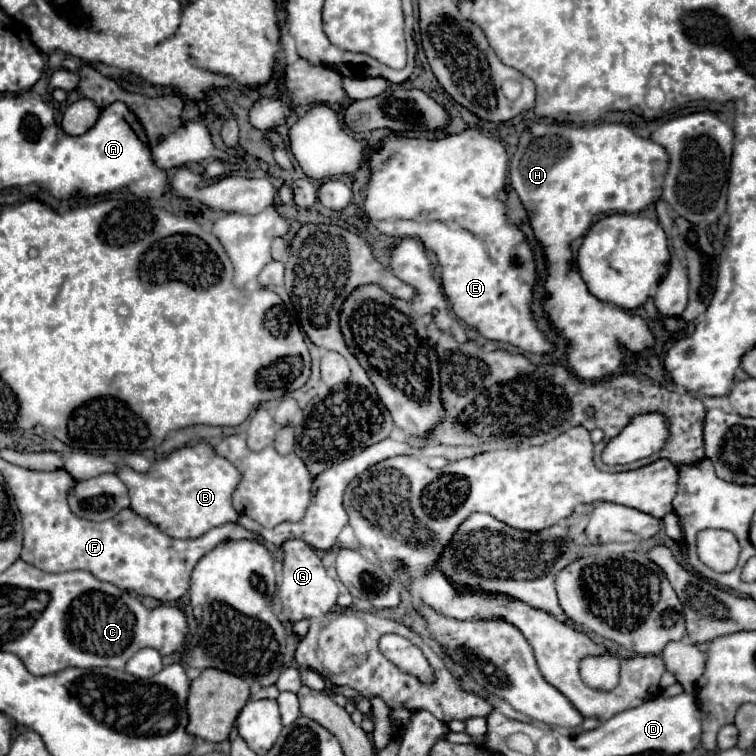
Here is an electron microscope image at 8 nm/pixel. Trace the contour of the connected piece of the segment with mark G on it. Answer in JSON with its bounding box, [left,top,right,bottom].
[278,540,338,622]

